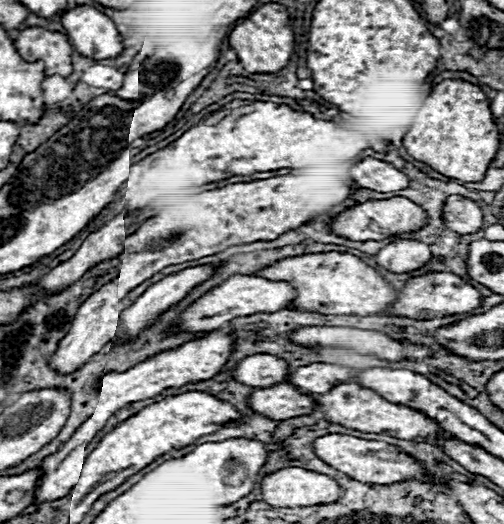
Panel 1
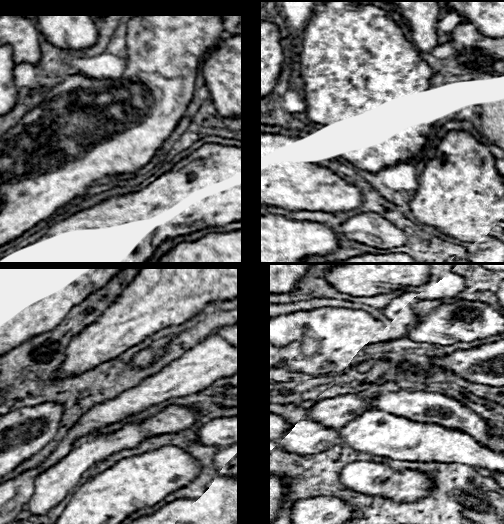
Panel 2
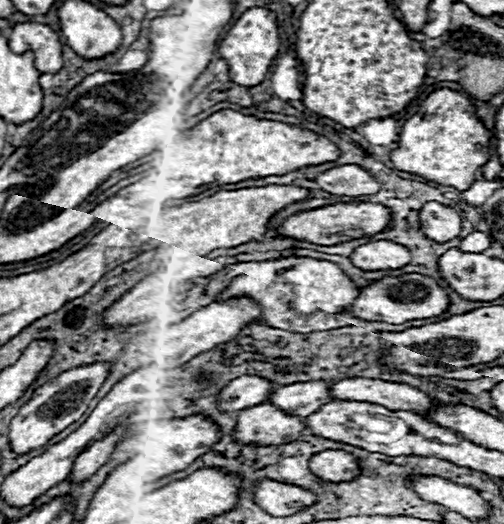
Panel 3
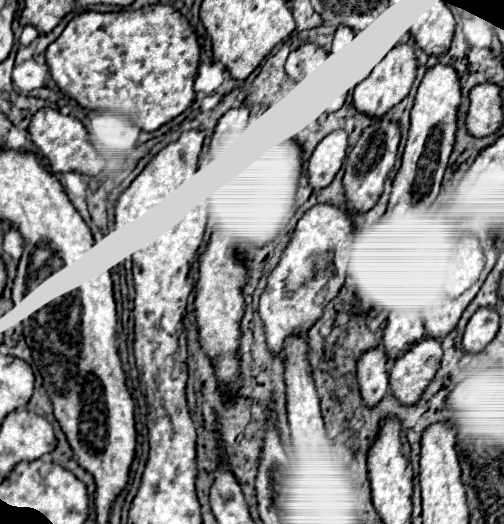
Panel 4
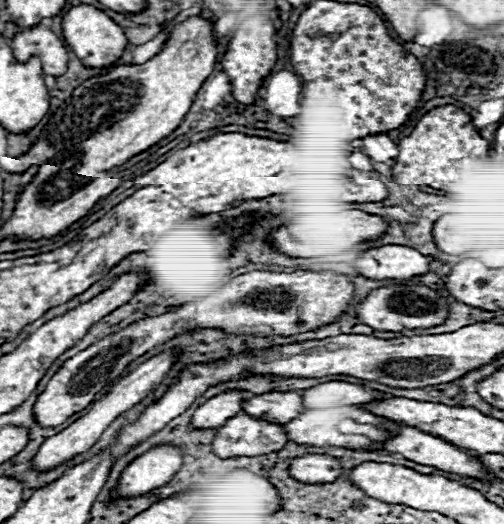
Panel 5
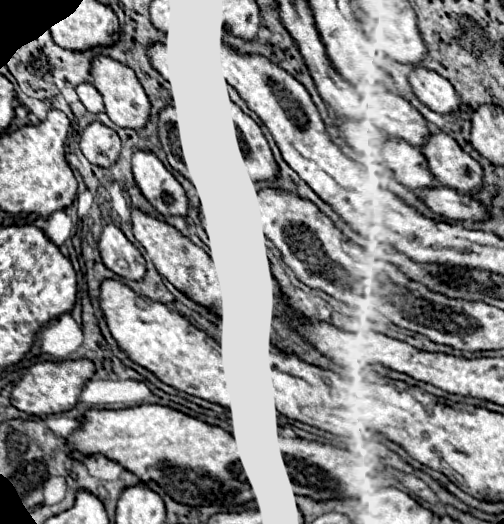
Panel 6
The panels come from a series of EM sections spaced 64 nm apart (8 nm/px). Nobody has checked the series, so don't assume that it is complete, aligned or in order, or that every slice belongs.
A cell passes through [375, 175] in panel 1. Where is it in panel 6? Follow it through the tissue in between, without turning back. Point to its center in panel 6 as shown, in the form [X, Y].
[118, 253]

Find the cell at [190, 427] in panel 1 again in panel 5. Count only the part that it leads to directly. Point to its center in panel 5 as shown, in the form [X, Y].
[157, 467]

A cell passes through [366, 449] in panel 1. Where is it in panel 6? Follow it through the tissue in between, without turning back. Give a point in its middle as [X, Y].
[436, 90]

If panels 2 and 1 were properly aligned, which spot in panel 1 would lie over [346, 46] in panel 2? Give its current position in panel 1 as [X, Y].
[354, 23]

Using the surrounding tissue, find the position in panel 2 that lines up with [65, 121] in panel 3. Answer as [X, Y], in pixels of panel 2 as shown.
[46, 120]

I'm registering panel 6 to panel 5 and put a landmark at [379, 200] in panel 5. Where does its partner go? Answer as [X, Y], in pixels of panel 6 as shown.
[115, 222]

